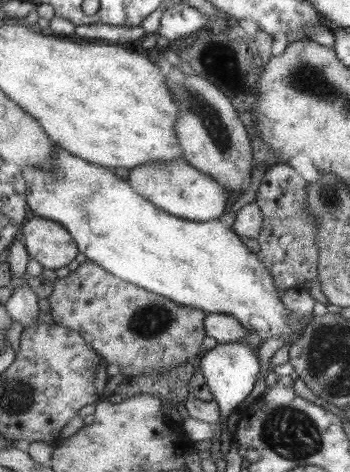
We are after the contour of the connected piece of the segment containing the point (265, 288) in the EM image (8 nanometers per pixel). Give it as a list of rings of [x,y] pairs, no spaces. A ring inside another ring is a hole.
[[[56,145],[50,157],[52,168],[48,172],[24,168],[28,207],[32,207],[32,215],[50,219],[67,228],[79,252],[112,276],[184,307],[199,309],[206,314],[232,315],[248,334],[256,335],[261,342],[270,337],[283,337],[283,341],[291,343],[298,339],[307,322],[314,316],[311,313],[297,319],[294,313],[290,313],[280,303],[280,294],[276,293],[264,263],[231,228],[223,227],[220,221],[214,219],[198,223],[168,215],[136,193],[127,181],[116,177],[111,169],[76,158]]]

